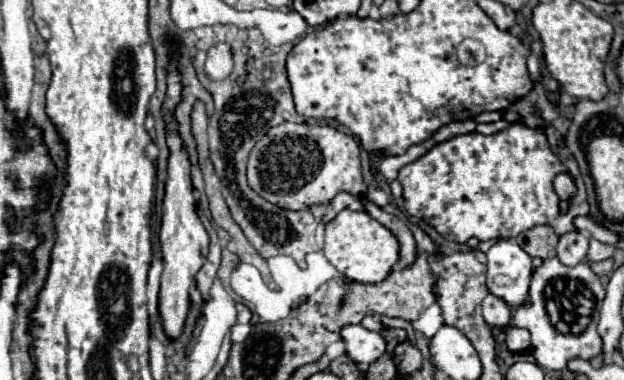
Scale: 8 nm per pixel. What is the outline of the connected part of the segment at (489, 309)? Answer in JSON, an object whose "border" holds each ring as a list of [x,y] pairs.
{"border":[[[487,294],[483,300],[483,318],[489,326],[501,326],[503,328],[511,320],[511,306],[505,300],[501,300],[493,294]]]}

